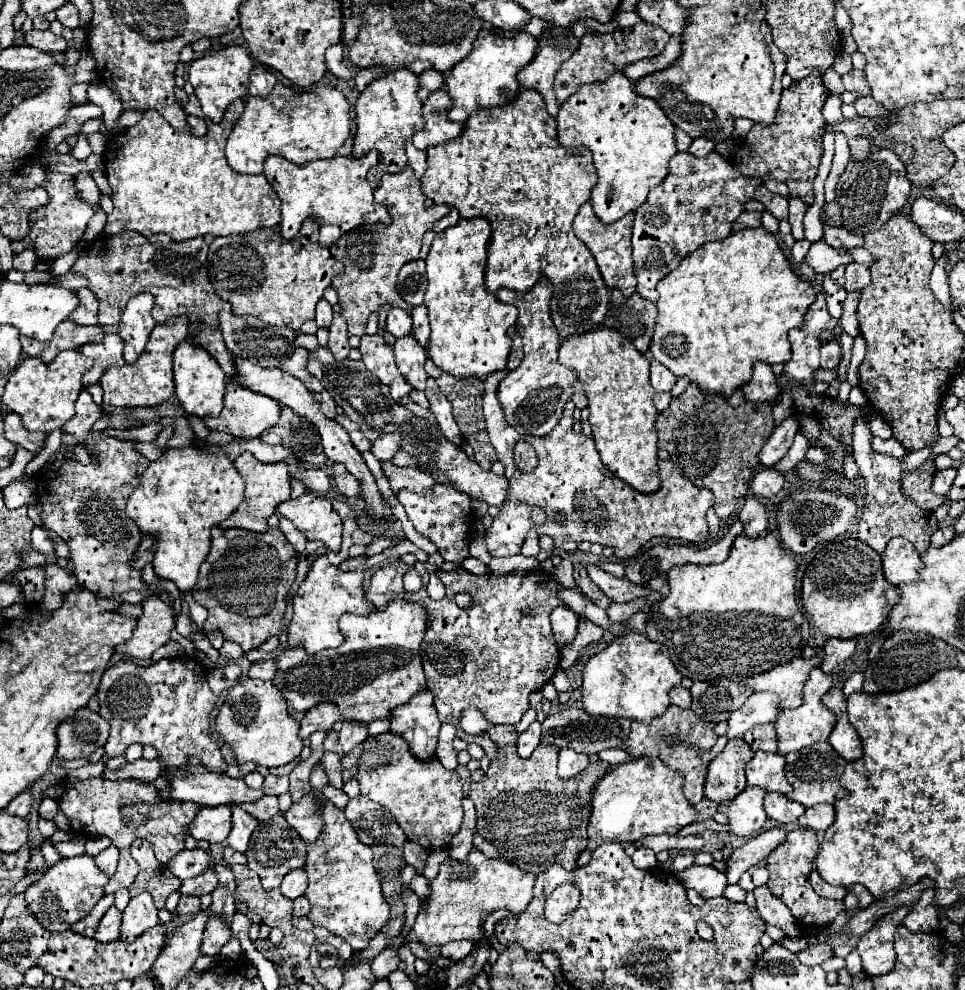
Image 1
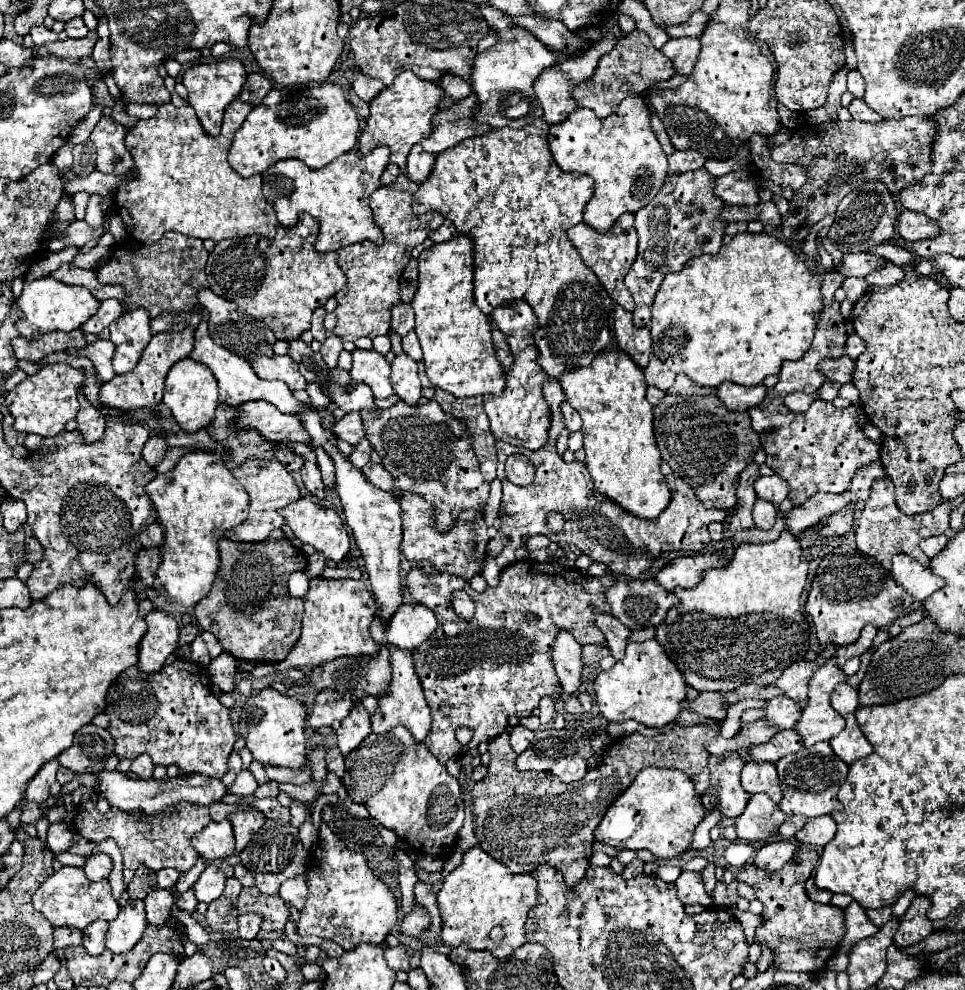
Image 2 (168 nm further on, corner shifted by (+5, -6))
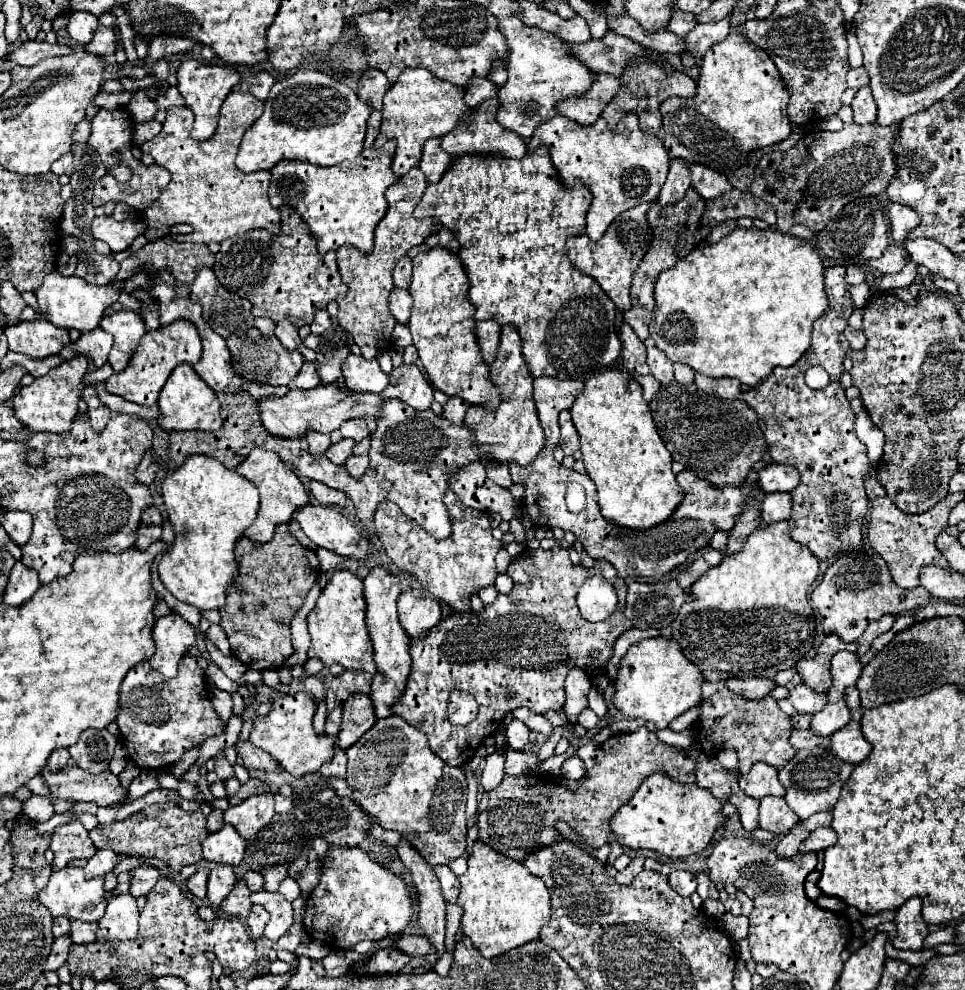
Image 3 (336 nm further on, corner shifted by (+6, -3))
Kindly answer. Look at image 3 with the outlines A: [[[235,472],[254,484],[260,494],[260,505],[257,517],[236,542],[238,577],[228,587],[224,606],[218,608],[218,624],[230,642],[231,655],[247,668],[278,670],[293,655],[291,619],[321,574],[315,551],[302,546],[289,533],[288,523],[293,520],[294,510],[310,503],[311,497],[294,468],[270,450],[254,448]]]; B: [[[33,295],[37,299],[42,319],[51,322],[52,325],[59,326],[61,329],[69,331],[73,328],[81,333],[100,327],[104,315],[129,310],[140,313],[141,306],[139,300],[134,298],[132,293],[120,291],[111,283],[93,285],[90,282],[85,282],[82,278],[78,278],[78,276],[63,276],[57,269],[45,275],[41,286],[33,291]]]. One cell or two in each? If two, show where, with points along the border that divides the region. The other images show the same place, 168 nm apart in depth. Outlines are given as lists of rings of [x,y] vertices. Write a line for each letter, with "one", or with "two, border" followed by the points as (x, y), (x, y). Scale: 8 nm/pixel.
A: two, border (287, 523), (279, 524), (267, 541), (258, 542), (246, 536), (242, 537)
B: two, border (120, 291), (116, 300), (103, 312), (104, 314)

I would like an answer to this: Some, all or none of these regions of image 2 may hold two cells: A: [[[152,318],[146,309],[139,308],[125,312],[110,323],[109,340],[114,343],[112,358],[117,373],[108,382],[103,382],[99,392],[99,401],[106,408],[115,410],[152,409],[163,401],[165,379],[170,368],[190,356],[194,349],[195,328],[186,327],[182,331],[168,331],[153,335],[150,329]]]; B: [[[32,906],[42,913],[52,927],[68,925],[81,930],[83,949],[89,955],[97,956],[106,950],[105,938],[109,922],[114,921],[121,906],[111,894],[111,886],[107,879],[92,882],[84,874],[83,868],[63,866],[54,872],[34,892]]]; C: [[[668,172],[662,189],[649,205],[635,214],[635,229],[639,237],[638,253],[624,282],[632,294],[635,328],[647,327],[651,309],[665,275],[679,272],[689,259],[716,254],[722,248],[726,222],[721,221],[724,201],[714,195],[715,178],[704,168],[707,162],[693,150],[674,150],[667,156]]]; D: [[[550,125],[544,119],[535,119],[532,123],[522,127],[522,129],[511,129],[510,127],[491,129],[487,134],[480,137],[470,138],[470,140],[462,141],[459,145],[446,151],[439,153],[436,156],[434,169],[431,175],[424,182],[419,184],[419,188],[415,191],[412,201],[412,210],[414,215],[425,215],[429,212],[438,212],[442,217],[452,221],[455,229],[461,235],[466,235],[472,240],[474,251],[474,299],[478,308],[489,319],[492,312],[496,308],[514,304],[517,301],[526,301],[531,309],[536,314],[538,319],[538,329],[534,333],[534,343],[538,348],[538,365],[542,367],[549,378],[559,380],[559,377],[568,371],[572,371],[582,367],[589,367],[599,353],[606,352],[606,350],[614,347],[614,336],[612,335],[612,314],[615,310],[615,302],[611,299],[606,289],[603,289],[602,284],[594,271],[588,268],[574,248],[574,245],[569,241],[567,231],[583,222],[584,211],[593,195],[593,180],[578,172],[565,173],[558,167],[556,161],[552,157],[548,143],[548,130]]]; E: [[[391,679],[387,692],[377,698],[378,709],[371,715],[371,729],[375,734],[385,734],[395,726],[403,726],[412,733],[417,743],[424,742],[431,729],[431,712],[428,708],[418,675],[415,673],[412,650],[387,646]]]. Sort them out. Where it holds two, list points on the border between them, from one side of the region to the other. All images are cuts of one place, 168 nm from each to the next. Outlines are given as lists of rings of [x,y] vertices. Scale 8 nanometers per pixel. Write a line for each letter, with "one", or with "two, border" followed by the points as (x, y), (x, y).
A: two, border (153, 335), (143, 349), (136, 364), (128, 372), (117, 374)
B: two, border (108, 922), (103, 919), (96, 919), (81, 930)
C: two, border (703, 168), (685, 172), (667, 176)
D: one
E: one

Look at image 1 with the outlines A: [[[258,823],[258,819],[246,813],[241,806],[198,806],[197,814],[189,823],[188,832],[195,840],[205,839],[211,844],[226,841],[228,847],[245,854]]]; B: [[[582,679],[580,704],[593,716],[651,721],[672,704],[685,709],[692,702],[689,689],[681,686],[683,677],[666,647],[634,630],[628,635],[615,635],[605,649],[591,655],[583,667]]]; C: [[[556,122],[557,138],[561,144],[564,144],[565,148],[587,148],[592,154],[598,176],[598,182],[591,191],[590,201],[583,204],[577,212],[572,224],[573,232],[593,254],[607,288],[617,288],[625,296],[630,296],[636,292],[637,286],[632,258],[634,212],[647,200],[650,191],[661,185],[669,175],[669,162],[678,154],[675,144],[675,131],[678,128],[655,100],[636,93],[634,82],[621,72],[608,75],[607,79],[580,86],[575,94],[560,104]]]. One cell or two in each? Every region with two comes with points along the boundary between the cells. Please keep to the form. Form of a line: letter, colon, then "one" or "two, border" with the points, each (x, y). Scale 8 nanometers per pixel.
A: two, border (231, 805), (231, 826), (225, 838), (226, 840)
B: two, border (680, 684), (674, 686), (668, 692), (669, 700), (672, 703)
C: two, border (590, 201), (593, 212), (606, 223), (617, 220), (627, 212), (633, 212)

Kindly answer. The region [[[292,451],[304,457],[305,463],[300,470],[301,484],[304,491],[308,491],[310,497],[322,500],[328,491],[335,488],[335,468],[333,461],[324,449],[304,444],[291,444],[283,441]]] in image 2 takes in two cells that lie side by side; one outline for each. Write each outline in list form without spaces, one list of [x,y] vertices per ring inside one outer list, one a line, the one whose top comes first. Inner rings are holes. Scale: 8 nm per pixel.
[[[283,441],[283,444],[287,445],[297,455],[304,457],[305,463],[302,470],[300,470],[302,489],[308,491],[310,497],[316,501],[324,499],[327,496],[328,490],[322,481],[313,448],[304,444],[291,444],[290,441]]]
[[[313,447],[313,451],[316,456],[316,464],[318,464],[318,468],[320,468],[324,486],[327,487],[328,491],[334,491],[335,468],[330,455],[328,455],[324,449],[318,447]]]

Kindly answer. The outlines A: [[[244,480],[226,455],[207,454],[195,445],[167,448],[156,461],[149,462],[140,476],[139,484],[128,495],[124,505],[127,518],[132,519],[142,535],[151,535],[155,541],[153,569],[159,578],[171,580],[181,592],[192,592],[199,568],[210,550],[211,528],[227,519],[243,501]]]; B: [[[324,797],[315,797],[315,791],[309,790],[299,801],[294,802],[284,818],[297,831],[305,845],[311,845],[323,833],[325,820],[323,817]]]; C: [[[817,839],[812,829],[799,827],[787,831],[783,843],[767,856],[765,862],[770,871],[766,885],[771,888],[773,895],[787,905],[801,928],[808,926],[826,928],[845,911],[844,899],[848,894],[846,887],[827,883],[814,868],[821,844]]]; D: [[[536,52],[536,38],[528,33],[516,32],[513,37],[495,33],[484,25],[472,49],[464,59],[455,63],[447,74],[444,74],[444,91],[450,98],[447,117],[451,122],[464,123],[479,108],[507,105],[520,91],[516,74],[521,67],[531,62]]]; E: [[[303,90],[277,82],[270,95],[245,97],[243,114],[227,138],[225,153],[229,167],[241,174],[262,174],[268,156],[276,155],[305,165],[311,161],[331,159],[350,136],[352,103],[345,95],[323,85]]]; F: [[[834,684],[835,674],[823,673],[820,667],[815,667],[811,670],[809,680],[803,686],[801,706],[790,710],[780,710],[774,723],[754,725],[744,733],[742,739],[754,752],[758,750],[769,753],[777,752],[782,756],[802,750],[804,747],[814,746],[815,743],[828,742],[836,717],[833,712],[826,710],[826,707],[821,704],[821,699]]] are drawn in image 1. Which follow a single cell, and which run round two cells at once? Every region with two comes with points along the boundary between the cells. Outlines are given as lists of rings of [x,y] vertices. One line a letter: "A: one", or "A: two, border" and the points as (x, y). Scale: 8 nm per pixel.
A: one
B: one
C: two, border (813, 867), (809, 873), (810, 885), (822, 896), (835, 899), (841, 898), (843, 900)
D: one
E: one
F: two, border (773, 723), (775, 737), (776, 751)

